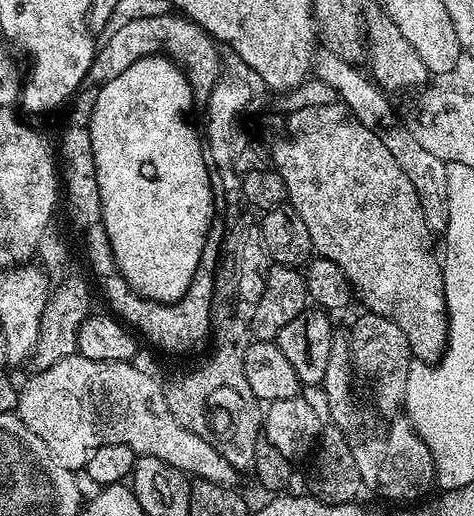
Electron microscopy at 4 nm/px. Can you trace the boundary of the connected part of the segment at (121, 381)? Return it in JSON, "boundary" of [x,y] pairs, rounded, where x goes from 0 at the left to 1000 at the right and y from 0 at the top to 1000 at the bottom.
{"boundary":[[[167,684],[139,692],[105,715],[65,729],[53,750],[40,752],[42,785],[38,810],[53,820],[89,855],[97,855],[97,870],[105,870],[105,886],[131,901],[131,909],[148,915],[175,913],[184,907],[198,870],[215,870],[215,862],[274,862],[289,884],[323,882],[359,901],[367,901],[399,924],[451,932],[470,944],[498,944],[502,915],[485,893],[477,893],[441,859],[426,855],[409,839],[392,833],[359,800],[354,779],[346,773],[346,750],[321,727],[310,727],[285,702],[234,703],[232,700],[190,700]]]}

